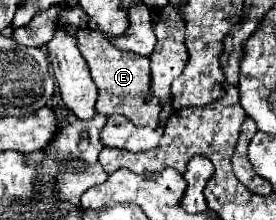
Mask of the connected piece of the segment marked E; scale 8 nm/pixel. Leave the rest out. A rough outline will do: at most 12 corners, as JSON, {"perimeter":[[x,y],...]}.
{"perimeter":[[77,31],[99,89],[95,109],[147,127],[159,123],[149,57],[117,49],[103,33]]}

